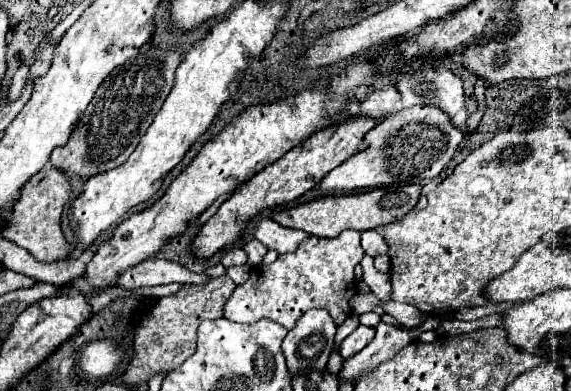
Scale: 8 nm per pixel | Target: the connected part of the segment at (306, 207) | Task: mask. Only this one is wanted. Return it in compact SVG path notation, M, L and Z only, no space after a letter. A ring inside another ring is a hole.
M404 185L398 189L370 189L356 195L324 195L316 197L314 201L300 203L292 209L284 209L272 215L272 219L284 227L300 229L308 235L316 237L338 237L344 229L356 229L356 231L368 231L382 225L388 225L400 217L404 217L408 211L412 211L420 197L420 185ZM386 191L386 193L384 193Z

